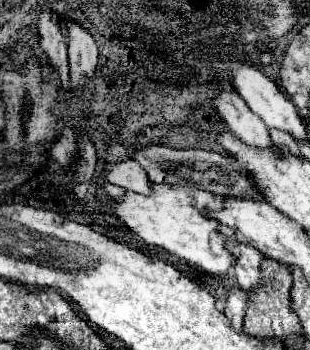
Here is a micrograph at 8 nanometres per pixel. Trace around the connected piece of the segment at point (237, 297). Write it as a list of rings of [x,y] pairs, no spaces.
[[[233,289],[225,303],[225,315],[231,319],[233,327],[241,333],[243,331],[243,307],[247,305],[247,293],[243,289]]]

